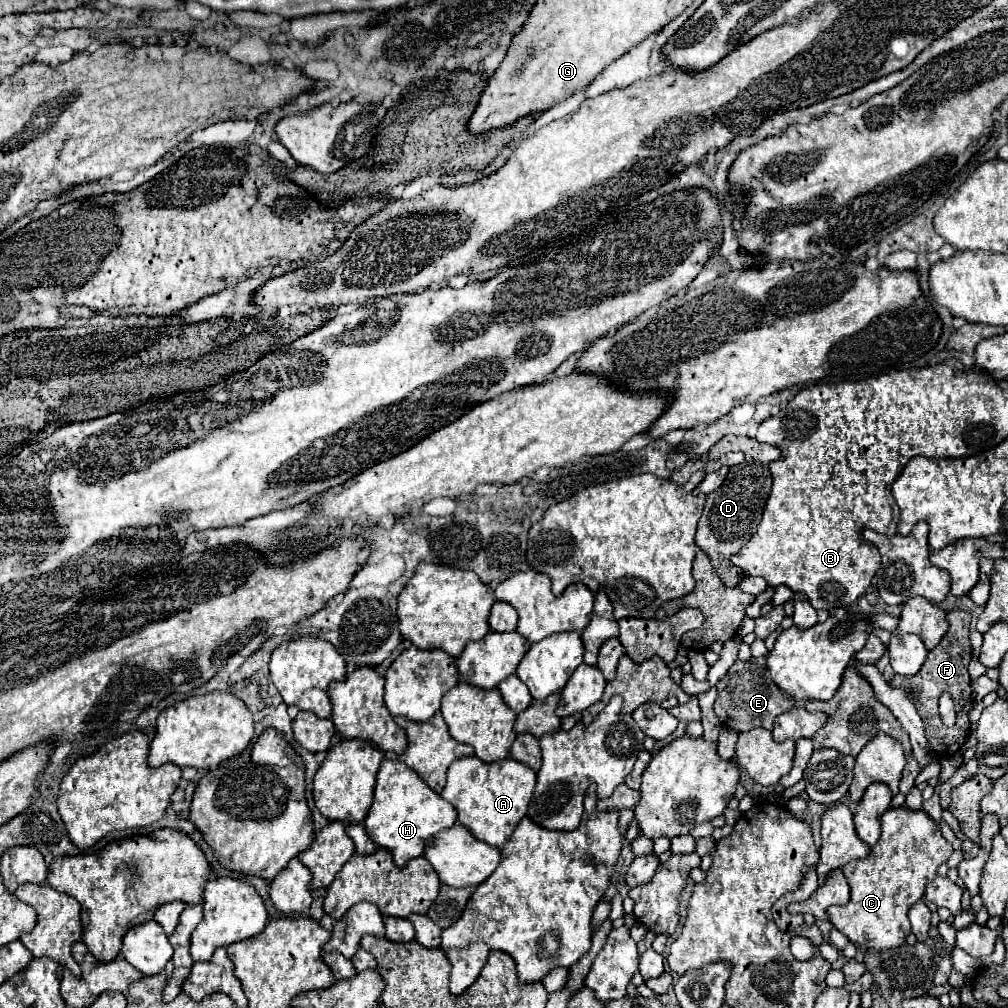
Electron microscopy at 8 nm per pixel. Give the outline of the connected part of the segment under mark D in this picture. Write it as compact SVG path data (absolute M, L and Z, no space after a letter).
M743 462L737 466L729 468L729 474L723 482L721 488L711 492L705 502L703 516L697 524L697 534L695 534L695 544L709 554L713 568L717 574L725 580L729 586L739 584L739 572L731 564L731 554L739 552L747 542L749 536L757 530L769 492L771 492L771 472L765 464L761 462Z

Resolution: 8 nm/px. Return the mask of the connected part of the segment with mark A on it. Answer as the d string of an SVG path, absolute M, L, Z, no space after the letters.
M477 756L459 758L447 770L447 784L441 796L455 806L459 814L459 822L491 846L501 848L513 830L517 828L519 820L525 816L529 800L535 792L535 772L513 760L505 758L499 762L483 762Z

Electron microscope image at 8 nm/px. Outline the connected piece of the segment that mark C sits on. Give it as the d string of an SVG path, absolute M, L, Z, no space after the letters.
M889 808L881 816L881 838L865 860L843 866L851 886L851 900L845 906L829 906L829 922L849 938L849 942L869 950L897 948L911 932L907 918L909 908L923 898L925 886L937 876L937 868L953 854L951 844L943 838L939 826L917 810Z

